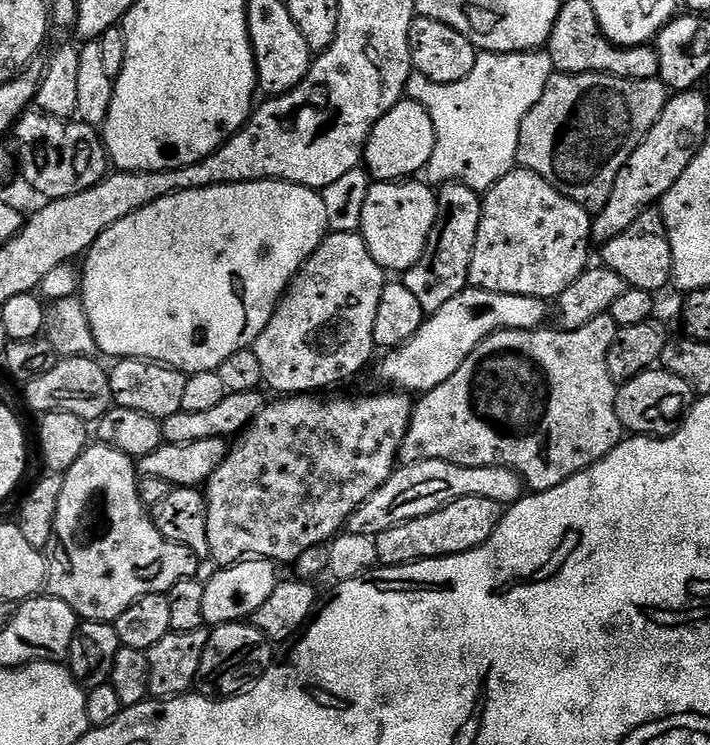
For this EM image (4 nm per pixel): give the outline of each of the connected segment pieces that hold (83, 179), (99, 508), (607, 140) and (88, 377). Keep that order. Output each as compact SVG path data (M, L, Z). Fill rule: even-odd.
M28 110L16 121L15 136L14 152L18 157L19 175L21 172L25 182L34 191L41 192L45 201L61 200L62 198L70 198L74 194L82 194L86 190L90 190L90 186L94 186L109 175L110 161L108 152L104 148L104 137L91 124L59 120L53 116L47 116L45 112L39 110Z
M92 442L89 443L88 449L80 455L78 462L74 462L74 466L70 466L70 470L63 473L63 478L62 494L58 498L58 514L54 518L56 535L50 548L50 555L47 557L48 579L46 588L51 595L57 596L62 602L69 604L76 611L76 615L81 621L103 620L105 622L114 622L118 618L118 614L122 614L122 610L126 610L126 606L130 606L135 600L159 592L166 594L172 589L174 582L182 582L186 578L197 575L198 561L195 554L186 546L182 546L178 542L170 542L166 538L162 538L162 534L158 534L158 526L154 526L152 513L145 508L142 498L138 494L138 468L133 457L122 454L122 450L114 450L105 444Z
M596 72L553 74L534 110L522 118L517 165L546 178L589 214L598 213L610 199L618 170L638 150L638 142L650 134L650 126L658 122L669 95L668 85L659 78L632 81Z
M69 356L59 359L54 367L42 376L36 376L34 379L25 383L26 400L29 406L36 410L38 414L45 412L66 412L72 413L76 417L89 422L95 422L108 412L113 405L112 391L110 390L108 372L102 368L97 359L89 356Z

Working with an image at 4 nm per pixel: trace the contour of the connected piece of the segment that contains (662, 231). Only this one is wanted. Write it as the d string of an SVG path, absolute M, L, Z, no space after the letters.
M659 207L646 209L634 222L634 226L630 226L630 230L622 230L618 238L602 245L602 252L604 252L603 267L614 270L627 287L660 294L664 287L672 284L674 254L670 250L668 227Z

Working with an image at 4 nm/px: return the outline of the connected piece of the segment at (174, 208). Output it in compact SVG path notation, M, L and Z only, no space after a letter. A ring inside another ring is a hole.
M251 180L245 184L215 184L209 188L175 192L162 198L110 226L101 234L83 257L82 299L84 309L90 318L90 330L96 339L96 347L111 358L143 358L155 360L157 364L167 364L188 376L215 372L238 350L252 348L256 339L266 330L266 322L274 314L292 279L300 273L300 267L316 253L316 247L324 241L328 232L326 210L322 207L319 191L303 188L300 184L290 184L287 180Z

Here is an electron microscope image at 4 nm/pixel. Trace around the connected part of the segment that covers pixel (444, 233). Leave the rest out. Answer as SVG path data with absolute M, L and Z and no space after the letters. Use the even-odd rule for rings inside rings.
M449 180L447 184L439 185L436 192L436 221L430 230L426 250L422 250L422 258L418 258L418 262L414 262L414 266L410 266L410 270L402 276L406 290L411 290L416 295L425 314L442 310L442 306L446 306L450 298L462 294L465 288L469 287L470 258L474 258L474 242L478 242L478 222L482 222L481 193L457 180Z

